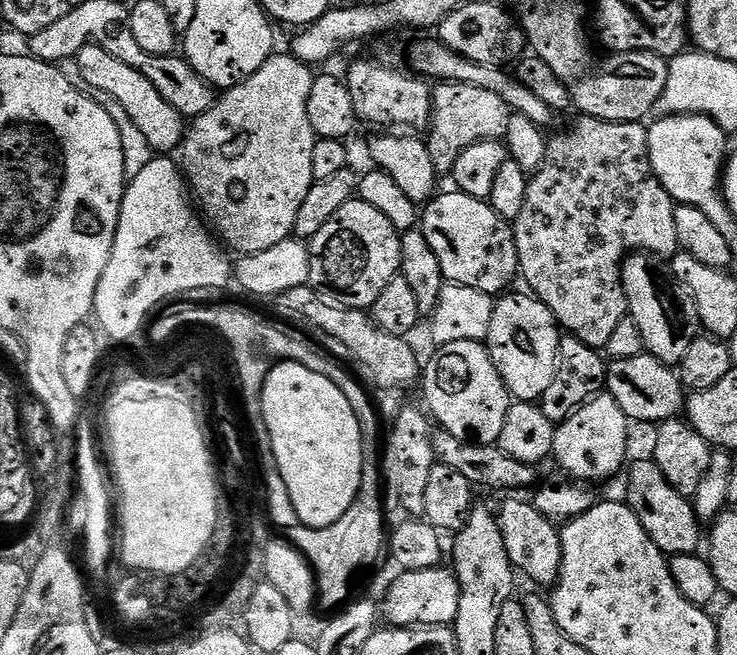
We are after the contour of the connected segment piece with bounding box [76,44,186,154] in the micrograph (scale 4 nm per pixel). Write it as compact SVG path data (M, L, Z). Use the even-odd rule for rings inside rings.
M97 44L83 48L76 59L79 69L82 70L82 76L87 82L100 90L114 94L118 102L122 102L132 121L142 130L153 153L172 154L175 148L177 151L183 145L186 135L185 117L180 116L178 110L174 110L174 106L170 106L170 102L166 102L166 98L158 94L156 87L145 76L138 74L138 70L126 66L126 62L118 62L114 54L106 54L106 50L102 50L102 46Z

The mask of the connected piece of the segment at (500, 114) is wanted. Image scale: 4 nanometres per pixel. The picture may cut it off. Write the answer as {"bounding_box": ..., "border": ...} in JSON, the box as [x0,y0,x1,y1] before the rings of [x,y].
{"bounding_box":[426,83,509,173],"border":[[[437,83],[432,90],[432,118],[426,132],[430,158],[437,173],[451,173],[462,150],[466,150],[466,146],[474,146],[474,142],[503,141],[508,132],[509,115],[508,103],[498,98],[498,94],[490,94],[490,90],[482,90],[469,84]]]}

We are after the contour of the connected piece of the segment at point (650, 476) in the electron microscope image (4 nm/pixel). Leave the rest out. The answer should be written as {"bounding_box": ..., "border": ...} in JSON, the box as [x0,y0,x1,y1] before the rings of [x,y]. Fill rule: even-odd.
{"bounding_box":[626,459,702,557],"border":[[[655,459],[631,461],[628,472],[628,497],[626,503],[630,510],[642,522],[642,530],[650,534],[654,546],[658,546],[669,557],[681,556],[682,554],[693,554],[696,548],[701,547],[702,532],[700,536],[701,521],[697,520],[696,512],[692,508],[689,497],[678,494],[670,482],[666,482],[666,474],[658,470]]]}

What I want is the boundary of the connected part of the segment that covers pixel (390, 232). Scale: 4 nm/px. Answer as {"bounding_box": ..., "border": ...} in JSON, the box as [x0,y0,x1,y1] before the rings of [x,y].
{"bounding_box":[308,198,400,309],"border":[[[353,198],[318,230],[318,234],[310,241],[310,278],[308,284],[317,292],[323,294],[331,303],[342,308],[371,309],[372,304],[386,290],[386,286],[397,276],[400,271],[400,238],[394,226],[390,226],[387,218],[374,206],[362,202],[359,198]]]}

